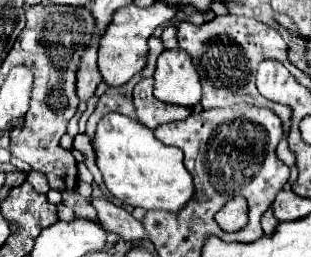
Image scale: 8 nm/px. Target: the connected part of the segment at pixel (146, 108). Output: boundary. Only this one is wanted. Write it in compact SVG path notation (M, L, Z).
M141 79L133 89L133 103L137 109L137 119L149 129L157 129L157 125L179 121L189 117L191 109L181 105L169 105L153 95L153 79Z

